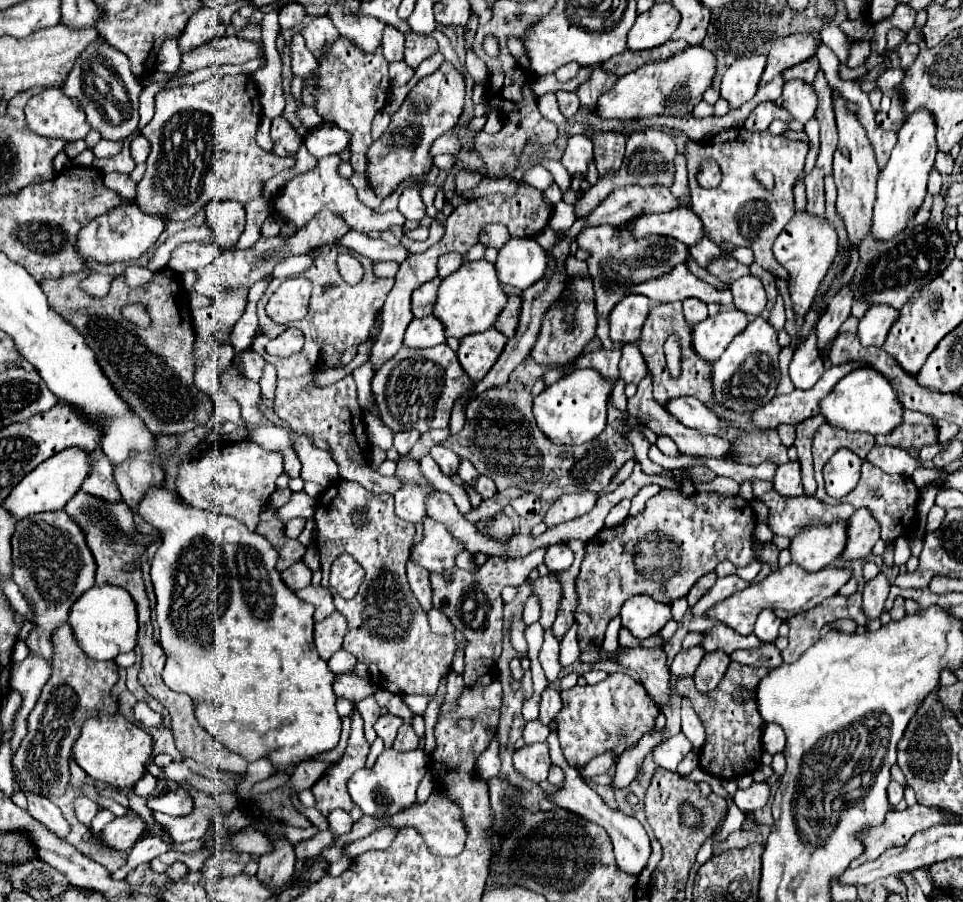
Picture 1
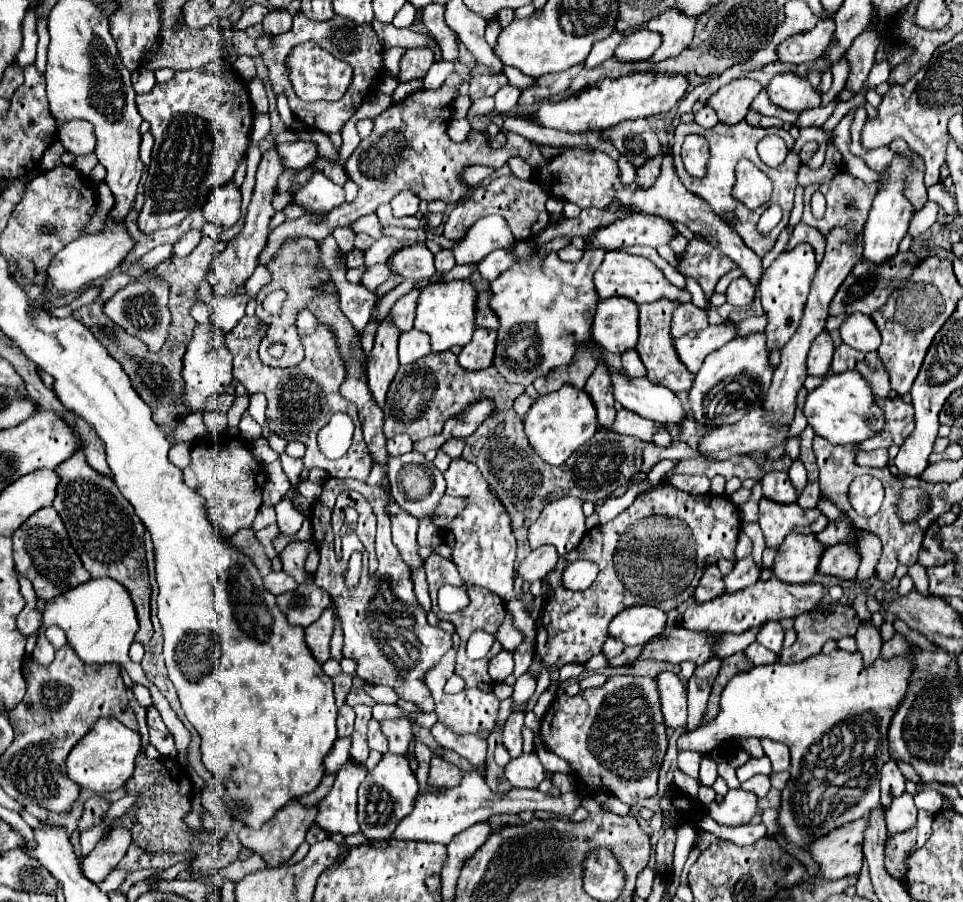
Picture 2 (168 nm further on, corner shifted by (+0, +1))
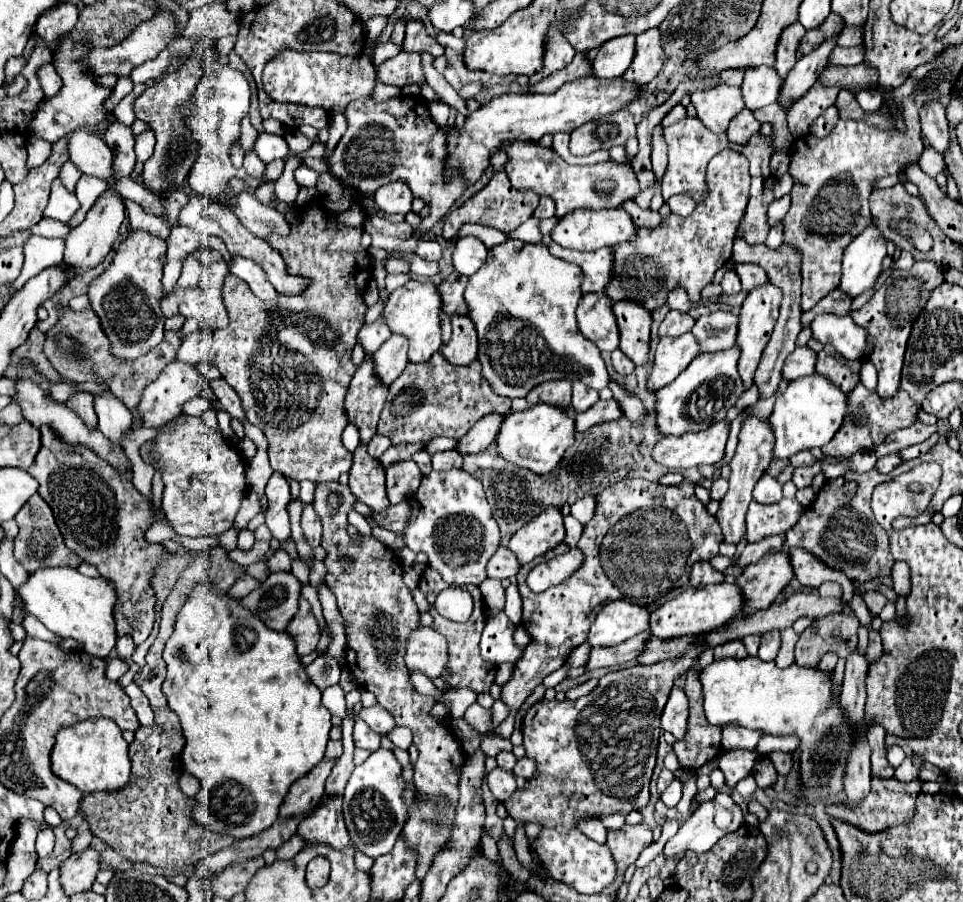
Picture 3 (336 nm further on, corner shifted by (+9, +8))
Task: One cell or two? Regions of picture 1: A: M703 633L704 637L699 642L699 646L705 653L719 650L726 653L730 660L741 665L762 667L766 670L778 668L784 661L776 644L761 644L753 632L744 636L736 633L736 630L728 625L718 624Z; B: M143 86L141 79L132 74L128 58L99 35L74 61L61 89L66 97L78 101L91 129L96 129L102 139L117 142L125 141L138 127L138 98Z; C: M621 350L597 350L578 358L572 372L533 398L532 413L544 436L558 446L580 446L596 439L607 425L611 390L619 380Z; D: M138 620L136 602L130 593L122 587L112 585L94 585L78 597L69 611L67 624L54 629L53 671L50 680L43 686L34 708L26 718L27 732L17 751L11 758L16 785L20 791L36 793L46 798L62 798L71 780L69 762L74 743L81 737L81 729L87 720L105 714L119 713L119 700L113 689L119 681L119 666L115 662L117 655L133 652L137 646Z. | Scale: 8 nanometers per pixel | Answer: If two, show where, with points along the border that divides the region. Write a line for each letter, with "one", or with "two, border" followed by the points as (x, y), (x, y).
A: two, border (760, 643), (754, 648), (737, 649), (728, 655)
B: one
C: two, border (575, 368), (594, 368), (613, 385)
D: two, border (67, 624), (72, 631), (77, 645), (88, 656), (95, 660), (114, 660)

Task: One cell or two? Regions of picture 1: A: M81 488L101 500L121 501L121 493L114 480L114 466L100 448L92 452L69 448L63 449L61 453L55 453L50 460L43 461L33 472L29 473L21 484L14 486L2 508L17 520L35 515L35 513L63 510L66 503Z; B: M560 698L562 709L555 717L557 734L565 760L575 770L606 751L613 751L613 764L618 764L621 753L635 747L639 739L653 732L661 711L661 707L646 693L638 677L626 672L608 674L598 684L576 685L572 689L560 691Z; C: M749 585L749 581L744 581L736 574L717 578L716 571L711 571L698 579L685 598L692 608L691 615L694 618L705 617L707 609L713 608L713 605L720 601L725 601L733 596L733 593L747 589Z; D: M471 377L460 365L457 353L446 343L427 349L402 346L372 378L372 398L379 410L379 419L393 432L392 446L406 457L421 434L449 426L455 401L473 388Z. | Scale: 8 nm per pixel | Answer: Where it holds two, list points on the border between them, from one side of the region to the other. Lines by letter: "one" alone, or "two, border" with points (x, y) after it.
A: two, border (90, 452), (92, 460), (89, 472), (81, 483), (81, 487)
B: one
C: two, border (717, 578), (705, 593), (692, 607)
D: two, border (393, 432), (416, 429), (420, 434)

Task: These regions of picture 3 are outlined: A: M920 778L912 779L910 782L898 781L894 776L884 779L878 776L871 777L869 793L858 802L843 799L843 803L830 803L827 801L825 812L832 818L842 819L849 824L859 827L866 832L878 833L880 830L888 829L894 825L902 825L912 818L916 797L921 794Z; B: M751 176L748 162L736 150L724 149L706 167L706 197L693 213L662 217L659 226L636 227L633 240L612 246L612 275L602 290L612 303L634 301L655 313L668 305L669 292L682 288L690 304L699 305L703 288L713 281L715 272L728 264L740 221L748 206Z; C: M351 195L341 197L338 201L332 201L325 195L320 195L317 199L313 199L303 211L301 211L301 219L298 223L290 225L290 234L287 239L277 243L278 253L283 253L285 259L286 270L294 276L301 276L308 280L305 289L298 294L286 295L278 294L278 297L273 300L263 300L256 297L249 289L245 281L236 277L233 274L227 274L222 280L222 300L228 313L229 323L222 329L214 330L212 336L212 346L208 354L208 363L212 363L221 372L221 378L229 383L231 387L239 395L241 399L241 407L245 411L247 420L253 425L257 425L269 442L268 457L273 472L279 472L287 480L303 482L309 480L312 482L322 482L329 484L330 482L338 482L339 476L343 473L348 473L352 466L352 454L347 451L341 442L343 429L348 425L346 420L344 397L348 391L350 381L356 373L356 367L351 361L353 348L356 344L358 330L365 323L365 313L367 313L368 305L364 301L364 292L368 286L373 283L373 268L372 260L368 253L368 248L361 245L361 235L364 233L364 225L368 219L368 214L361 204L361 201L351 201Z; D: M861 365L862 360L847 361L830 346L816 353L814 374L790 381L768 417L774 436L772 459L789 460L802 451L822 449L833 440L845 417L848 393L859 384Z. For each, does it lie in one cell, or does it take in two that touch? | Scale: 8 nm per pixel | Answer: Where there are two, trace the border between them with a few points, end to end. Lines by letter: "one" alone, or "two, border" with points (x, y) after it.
A: one
B: one
C: one
D: two, border (814, 374), (824, 376), (847, 394)

